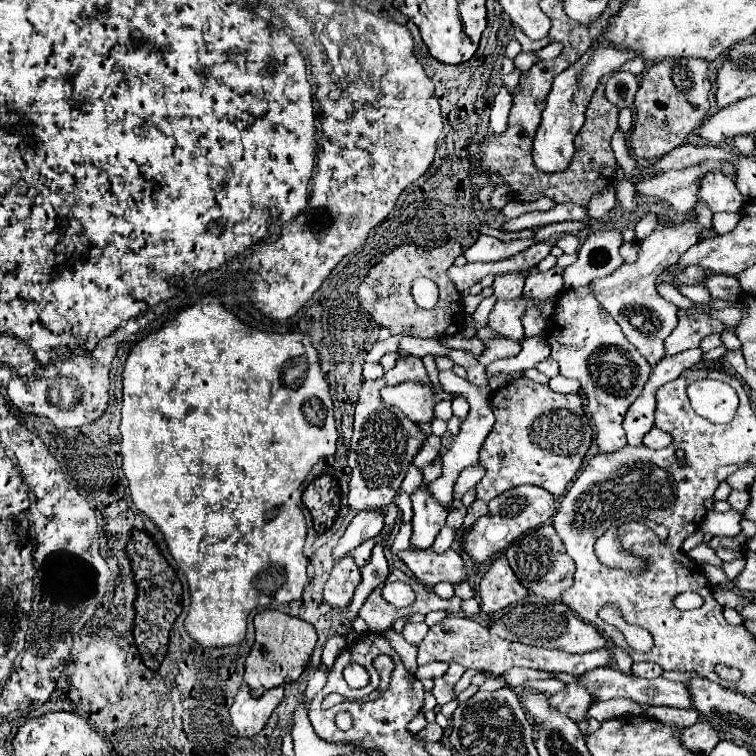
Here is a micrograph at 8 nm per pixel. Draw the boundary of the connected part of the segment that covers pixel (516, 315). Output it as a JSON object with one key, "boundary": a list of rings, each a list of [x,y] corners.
{"boundary":[[[522,297],[516,301],[498,301],[488,317],[488,325],[500,335],[512,341],[520,341],[524,337],[524,327],[520,321],[524,305],[526,301]]]}

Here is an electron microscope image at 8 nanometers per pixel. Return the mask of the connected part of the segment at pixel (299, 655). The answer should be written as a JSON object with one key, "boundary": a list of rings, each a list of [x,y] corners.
{"boundary":[[[280,611],[258,613],[254,617],[254,627],[256,627],[256,643],[252,645],[252,651],[246,659],[244,681],[250,687],[250,695],[260,697],[264,691],[296,681],[302,675],[316,645],[316,629],[302,619],[290,617]]]}

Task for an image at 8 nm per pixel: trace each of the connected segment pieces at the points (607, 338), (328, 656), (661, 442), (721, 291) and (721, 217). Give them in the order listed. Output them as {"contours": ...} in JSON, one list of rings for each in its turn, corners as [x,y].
{"contours":[[[[590,285],[562,291],[558,295],[560,311],[546,323],[546,341],[550,343],[550,357],[558,361],[560,373],[580,381],[588,399],[588,411],[596,429],[596,443],[600,453],[614,453],[626,447],[626,435],[622,429],[628,407],[642,393],[652,367],[638,353],[638,349],[624,337],[621,327],[604,307],[594,299]]],[[[334,635],[332,639],[328,639],[328,643],[324,645],[324,651],[322,651],[322,665],[326,667],[326,671],[332,669],[334,665],[334,659],[340,655],[340,651],[346,649],[346,637],[344,635]]],[[[656,427],[650,429],[648,435],[644,437],[644,445],[646,445],[648,449],[664,449],[664,447],[668,447],[670,443],[672,443],[672,437],[670,437],[668,433],[656,429]]],[[[710,273],[710,277],[704,281],[704,285],[708,287],[710,295],[714,299],[726,299],[726,301],[736,301],[742,293],[742,287],[738,283],[736,277],[728,277],[728,275],[718,275],[718,273]]],[[[716,213],[714,215],[714,229],[716,229],[718,235],[730,233],[738,221],[740,221],[740,215],[734,215],[734,213]]]]}

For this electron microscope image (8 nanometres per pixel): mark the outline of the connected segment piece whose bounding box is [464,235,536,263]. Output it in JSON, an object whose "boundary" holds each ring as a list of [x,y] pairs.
{"boundary":[[[480,235],[478,241],[468,247],[464,251],[464,257],[470,261],[470,263],[476,263],[476,261],[500,261],[500,259],[506,259],[514,253],[520,253],[522,249],[528,249],[530,245],[534,245],[536,239],[516,239],[516,241],[500,241],[496,237],[488,237],[488,235]]]}

